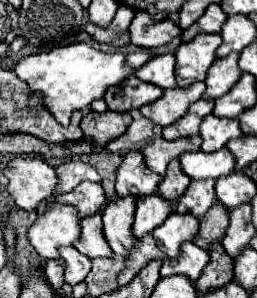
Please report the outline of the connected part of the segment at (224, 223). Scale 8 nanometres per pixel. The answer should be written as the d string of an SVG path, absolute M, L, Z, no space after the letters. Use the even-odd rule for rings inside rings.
M216 202L210 212L200 220L200 230L198 230L198 236L194 238L194 244L198 248L204 248L208 250L212 242L220 242L222 236L226 234L226 228L228 228L230 220L228 220L228 210Z

